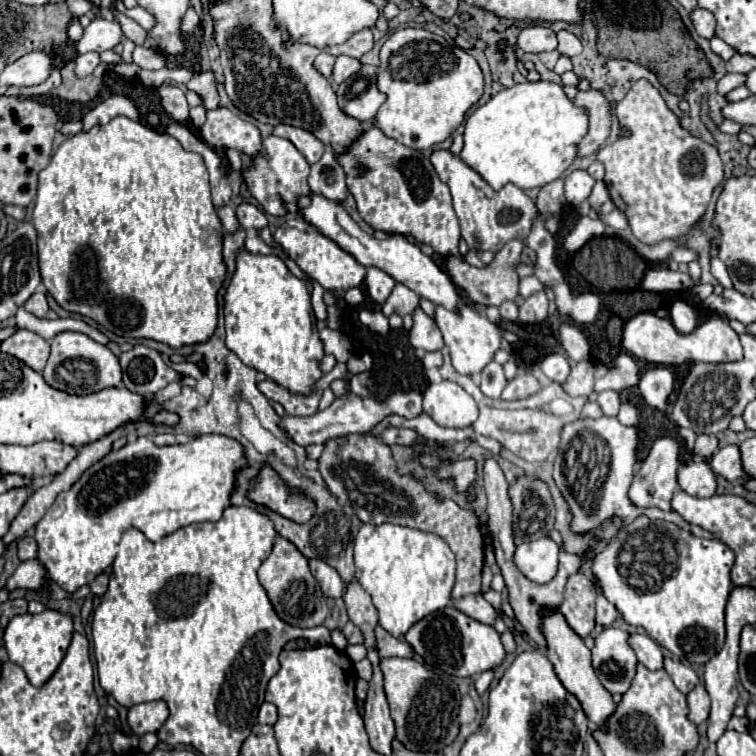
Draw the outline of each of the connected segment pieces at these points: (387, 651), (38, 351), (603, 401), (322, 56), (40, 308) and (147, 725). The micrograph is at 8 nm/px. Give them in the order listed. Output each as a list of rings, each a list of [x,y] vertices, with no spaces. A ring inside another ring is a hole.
[[[376,626],[376,652],[382,658],[388,658],[388,656],[410,658],[412,656],[412,648],[406,642],[400,642],[398,638],[392,638],[382,626]]]
[[[18,330],[16,334],[2,342],[2,352],[22,360],[32,370],[40,372],[50,356],[50,344],[30,330]]]
[[[616,390],[600,392],[600,394],[598,394],[598,404],[602,406],[602,412],[604,412],[606,416],[618,414],[618,408],[620,408],[620,392],[616,392]]]
[[[320,52],[314,60],[314,68],[324,76],[324,78],[330,78],[332,76],[332,68],[334,68],[334,56],[330,56],[328,52]]]
[[[36,292],[28,298],[28,302],[24,304],[24,310],[28,310],[30,314],[38,316],[38,318],[44,318],[46,312],[48,312],[48,302],[46,302],[46,294],[44,292]]]
[[[162,700],[136,704],[128,710],[128,726],[136,736],[156,732],[166,718],[168,718],[168,708],[166,708],[166,702]]]

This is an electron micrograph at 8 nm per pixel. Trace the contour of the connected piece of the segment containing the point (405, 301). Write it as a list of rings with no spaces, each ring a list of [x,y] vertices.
[[[396,284],[394,290],[390,292],[388,300],[384,302],[382,306],[382,314],[384,316],[390,316],[390,314],[400,314],[400,316],[406,316],[406,314],[412,314],[414,308],[418,306],[418,300],[420,296],[416,292],[412,292],[410,288],[406,288],[404,284]]]

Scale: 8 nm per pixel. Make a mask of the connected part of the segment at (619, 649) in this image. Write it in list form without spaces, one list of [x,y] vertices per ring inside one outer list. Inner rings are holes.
[[[608,626],[594,640],[592,666],[602,686],[612,694],[626,692],[634,678],[636,654],[630,650],[626,638],[628,632]]]

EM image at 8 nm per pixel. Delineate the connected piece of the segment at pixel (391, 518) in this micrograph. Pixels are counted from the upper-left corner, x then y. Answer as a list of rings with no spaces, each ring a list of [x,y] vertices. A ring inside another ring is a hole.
[[[350,434],[346,438],[336,438],[326,442],[324,452],[318,460],[318,470],[328,490],[338,498],[338,502],[352,506],[354,514],[362,522],[368,524],[392,522],[392,524],[432,532],[444,538],[452,548],[458,564],[456,584],[452,590],[454,600],[480,592],[480,578],[484,566],[484,542],[474,512],[462,510],[452,500],[438,502],[412,476],[398,476],[394,468],[394,460],[390,458],[390,448],[380,444],[376,436]]]

